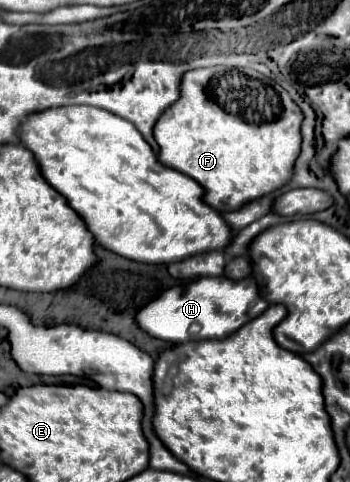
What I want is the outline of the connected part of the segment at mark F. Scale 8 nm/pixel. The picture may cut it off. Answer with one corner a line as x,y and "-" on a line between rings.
209,66
183,74
179,100
159,116
153,126
153,136
159,144
159,162
163,162
163,166
175,168
199,182
205,192
203,202
217,212
233,212
289,180
301,148
301,122
303,114
299,106
275,80
251,68

